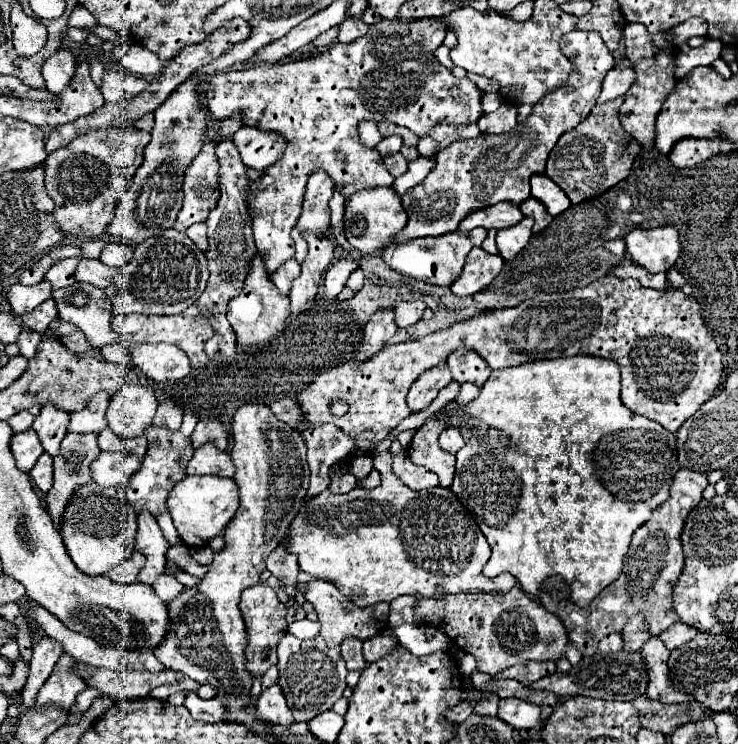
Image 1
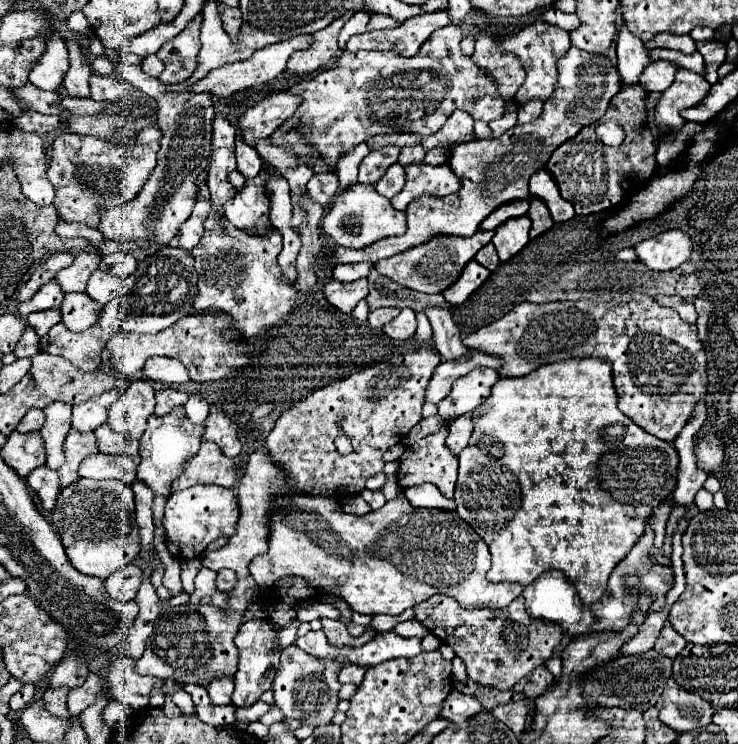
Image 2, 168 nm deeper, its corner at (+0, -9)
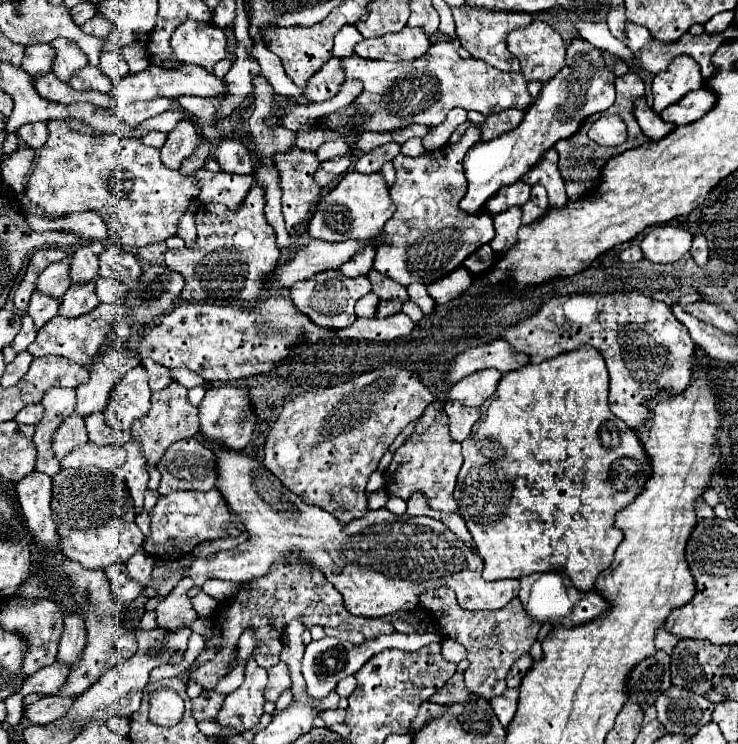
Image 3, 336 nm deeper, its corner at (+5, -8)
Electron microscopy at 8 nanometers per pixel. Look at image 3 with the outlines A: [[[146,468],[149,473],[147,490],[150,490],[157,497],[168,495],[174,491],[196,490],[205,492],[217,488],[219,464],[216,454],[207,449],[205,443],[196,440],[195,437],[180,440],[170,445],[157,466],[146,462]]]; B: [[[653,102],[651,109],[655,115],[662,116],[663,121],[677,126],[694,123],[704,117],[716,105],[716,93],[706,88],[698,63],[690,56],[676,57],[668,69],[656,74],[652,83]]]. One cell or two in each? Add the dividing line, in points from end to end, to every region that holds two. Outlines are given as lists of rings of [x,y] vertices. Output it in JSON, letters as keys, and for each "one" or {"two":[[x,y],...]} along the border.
{"A":{"two":[[157,466],[156,469],[161,476],[157,487],[157,491],[160,494]]},"B":{"two":[[704,86],[689,91],[671,104],[661,115]]}}

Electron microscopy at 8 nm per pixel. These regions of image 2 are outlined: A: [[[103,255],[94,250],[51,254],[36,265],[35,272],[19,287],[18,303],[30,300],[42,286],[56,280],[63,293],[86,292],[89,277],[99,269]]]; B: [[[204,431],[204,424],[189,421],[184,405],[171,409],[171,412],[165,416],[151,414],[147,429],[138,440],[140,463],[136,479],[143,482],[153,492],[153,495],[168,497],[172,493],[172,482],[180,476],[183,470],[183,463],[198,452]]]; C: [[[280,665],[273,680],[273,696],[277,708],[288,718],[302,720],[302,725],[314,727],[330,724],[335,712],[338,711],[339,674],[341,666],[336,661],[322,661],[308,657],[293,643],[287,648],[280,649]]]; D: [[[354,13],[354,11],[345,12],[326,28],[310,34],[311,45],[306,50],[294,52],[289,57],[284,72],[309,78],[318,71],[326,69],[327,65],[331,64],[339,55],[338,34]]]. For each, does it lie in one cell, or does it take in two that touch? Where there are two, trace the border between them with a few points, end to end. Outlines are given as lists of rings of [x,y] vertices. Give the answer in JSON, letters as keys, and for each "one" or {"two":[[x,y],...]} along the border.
{"A":{"two":[[75,254],[72,261],[63,267],[54,276],[54,279]]},"B":"one","C":"one","D":"one"}

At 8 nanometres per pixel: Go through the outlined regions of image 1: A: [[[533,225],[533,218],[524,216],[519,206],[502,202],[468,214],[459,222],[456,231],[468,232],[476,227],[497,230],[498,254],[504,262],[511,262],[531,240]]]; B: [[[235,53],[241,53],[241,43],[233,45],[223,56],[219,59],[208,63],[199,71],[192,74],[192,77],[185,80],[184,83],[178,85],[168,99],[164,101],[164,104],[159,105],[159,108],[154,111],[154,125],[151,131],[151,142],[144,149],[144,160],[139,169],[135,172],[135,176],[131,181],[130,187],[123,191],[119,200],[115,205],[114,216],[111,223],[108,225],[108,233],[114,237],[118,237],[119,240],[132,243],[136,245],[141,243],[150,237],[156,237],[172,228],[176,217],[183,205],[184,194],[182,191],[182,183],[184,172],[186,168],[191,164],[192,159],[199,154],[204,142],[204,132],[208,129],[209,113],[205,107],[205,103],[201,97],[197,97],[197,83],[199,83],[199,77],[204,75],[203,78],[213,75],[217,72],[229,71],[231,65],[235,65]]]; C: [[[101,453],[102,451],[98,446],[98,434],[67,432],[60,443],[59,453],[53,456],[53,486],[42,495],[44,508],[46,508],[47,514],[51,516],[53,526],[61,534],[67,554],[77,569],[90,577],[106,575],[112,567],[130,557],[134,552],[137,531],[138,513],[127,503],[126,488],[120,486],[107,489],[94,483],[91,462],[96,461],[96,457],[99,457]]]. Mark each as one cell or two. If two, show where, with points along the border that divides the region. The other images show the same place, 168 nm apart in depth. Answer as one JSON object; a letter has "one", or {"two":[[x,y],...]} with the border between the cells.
{"A":{"two":[[524,216],[519,222],[497,230]]},"B":"one","C":{"two":[[93,482],[83,484],[69,498],[62,515],[59,531]]}}

